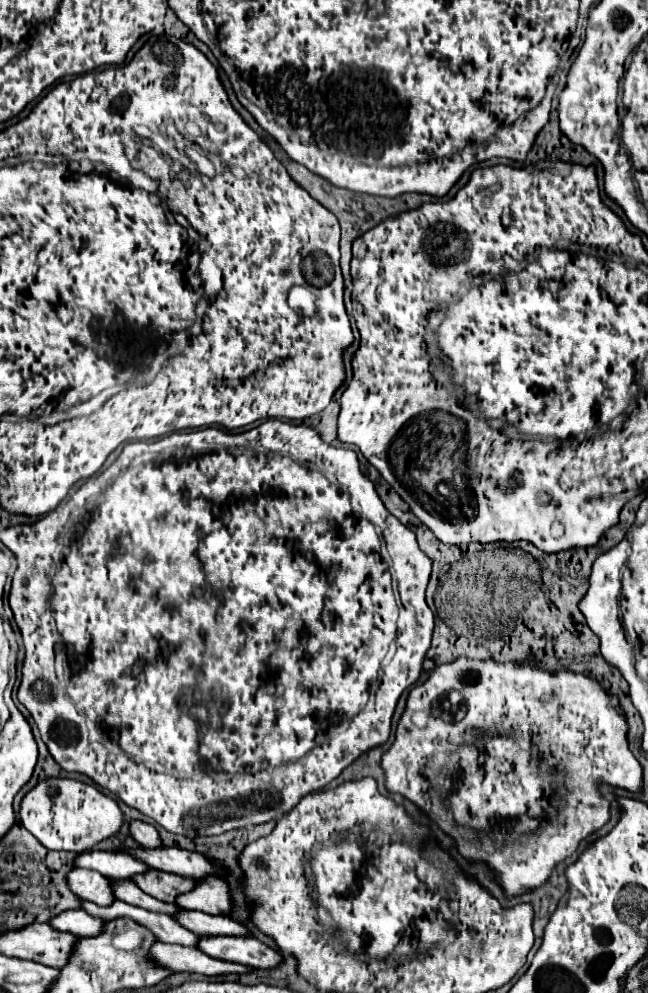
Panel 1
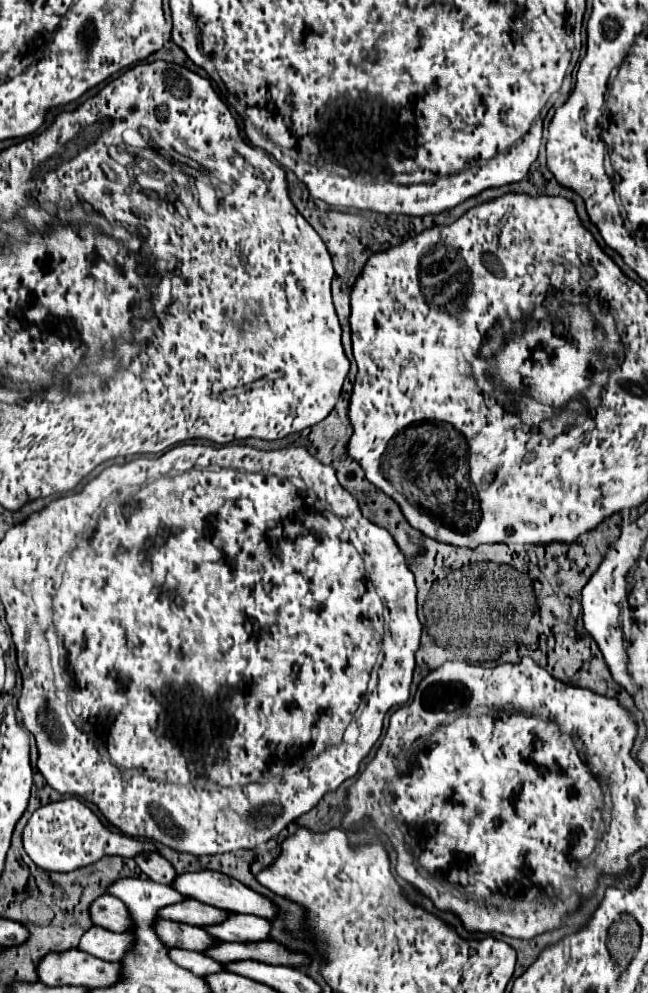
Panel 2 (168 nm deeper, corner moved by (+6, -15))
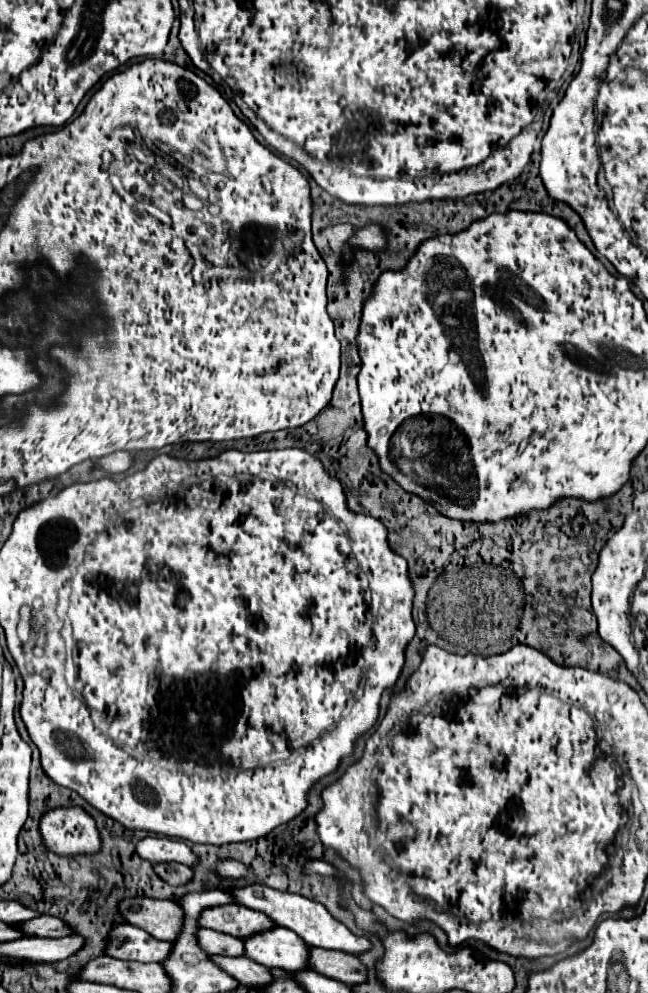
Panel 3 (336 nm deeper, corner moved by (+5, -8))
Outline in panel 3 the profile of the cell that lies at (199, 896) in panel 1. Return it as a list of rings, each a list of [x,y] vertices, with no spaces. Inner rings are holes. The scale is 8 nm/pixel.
[[[275,926],[273,930],[249,936],[243,942],[245,956],[267,968],[281,968],[291,976],[311,970],[309,946],[289,928]]]

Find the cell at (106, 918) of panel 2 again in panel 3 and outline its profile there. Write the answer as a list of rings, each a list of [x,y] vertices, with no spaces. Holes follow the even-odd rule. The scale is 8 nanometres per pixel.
[[[129,898],[119,904],[123,918],[149,932],[153,938],[175,942],[183,930],[183,908],[173,900]]]

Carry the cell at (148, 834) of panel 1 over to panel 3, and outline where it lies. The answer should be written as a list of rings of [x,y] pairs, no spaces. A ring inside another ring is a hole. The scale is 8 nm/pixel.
[[[155,864],[153,866],[155,872],[171,886],[181,886],[181,884],[187,884],[191,878],[193,878],[193,870],[189,870],[187,866],[183,864]]]

